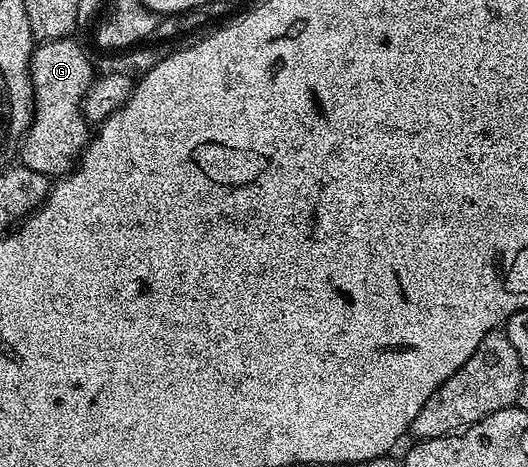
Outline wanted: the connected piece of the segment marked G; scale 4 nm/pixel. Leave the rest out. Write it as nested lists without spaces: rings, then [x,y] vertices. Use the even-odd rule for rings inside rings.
[[[72,37],[46,39],[32,49],[32,124],[18,144],[18,159],[23,166],[49,177],[63,177],[77,166],[90,138],[90,124],[84,118],[84,98],[94,78],[94,59],[76,41]]]

